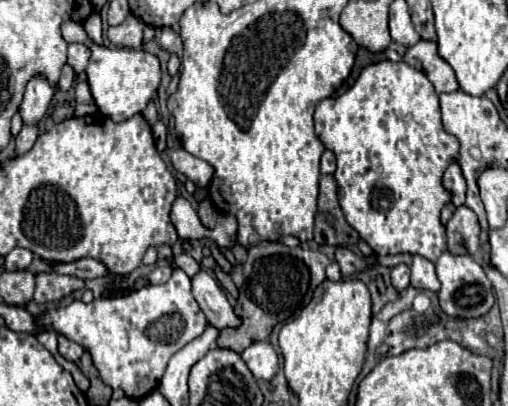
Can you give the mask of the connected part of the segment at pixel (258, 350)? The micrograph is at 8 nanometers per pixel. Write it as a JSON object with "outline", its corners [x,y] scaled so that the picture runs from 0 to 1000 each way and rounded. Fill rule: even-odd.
{"outline":[[[530,837],[498,842],[490,857],[478,862],[474,877],[498,926],[510,936],[533,936],[549,911],[549,882]]]}

